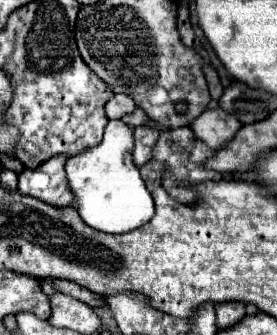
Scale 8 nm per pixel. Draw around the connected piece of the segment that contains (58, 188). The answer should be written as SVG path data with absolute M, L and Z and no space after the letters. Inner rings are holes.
M69 156L52 157L38 168L26 168L18 176L18 192L38 198L46 204L64 208L72 202L72 192L66 182L64 166Z

